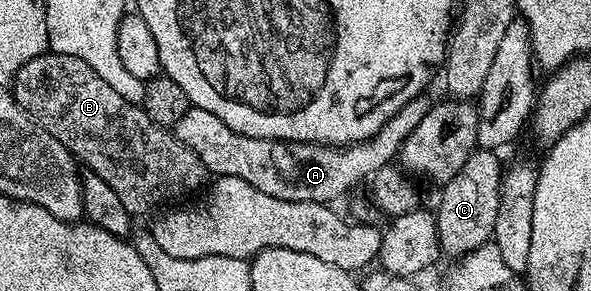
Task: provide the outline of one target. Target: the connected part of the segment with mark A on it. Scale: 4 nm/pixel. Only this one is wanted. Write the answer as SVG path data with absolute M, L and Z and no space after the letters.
M426 95L413 98L409 102L405 102L405 106L401 106L401 110L397 110L397 114L393 118L389 118L389 122L385 122L385 126L377 132L377 134L370 137L370 139L363 141L362 144L348 144L346 146L336 146L334 144L312 144L306 140L270 140L269 138L253 138L241 134L237 130L233 130L229 126L225 126L225 122L221 122L221 118L217 118L217 114L209 114L209 110L201 110L194 106L188 106L185 114L181 114L181 118L175 124L173 129L176 138L181 141L189 150L193 150L193 154L197 154L197 158L201 158L201 162L207 167L208 173L214 174L216 177L232 176L233 178L241 178L244 182L249 182L250 186L256 187L262 193L272 195L273 198L285 200L312 200L315 203L330 205L338 196L343 196L351 187L366 181L368 178L375 175L377 170L381 170L386 164L392 163L398 157L401 146L405 142L405 138L409 138L409 134L413 134L413 130L417 130L417 126L421 123L421 118L425 118L427 109L429 107L429 100Z

